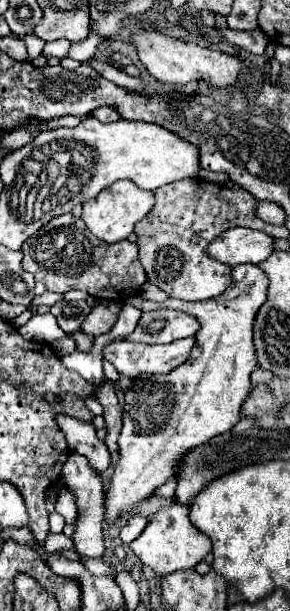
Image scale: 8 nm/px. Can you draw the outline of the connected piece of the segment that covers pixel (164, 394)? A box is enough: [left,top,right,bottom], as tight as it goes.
[104,265,268,525]

